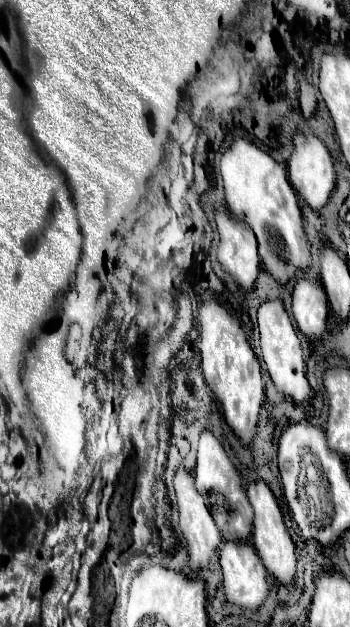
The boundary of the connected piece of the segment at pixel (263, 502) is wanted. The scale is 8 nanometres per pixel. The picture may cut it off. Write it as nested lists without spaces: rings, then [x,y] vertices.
[[[254,480],[248,484],[246,488],[246,494],[248,494],[248,500],[254,508],[254,528],[252,528],[252,544],[258,552],[258,556],[262,558],[264,566],[268,572],[272,572],[272,576],[282,582],[282,584],[290,584],[292,578],[294,578],[294,572],[296,572],[296,546],[286,530],[286,524],[284,524],[284,518],[282,518],[282,512],[280,512],[280,506],[270,490],[270,486],[264,482],[264,480]]]

